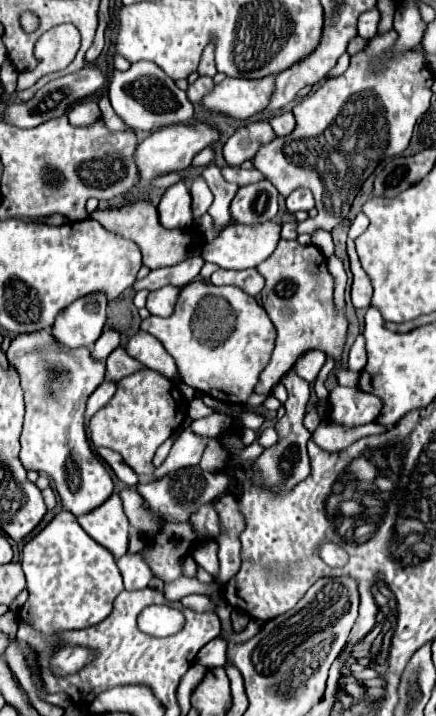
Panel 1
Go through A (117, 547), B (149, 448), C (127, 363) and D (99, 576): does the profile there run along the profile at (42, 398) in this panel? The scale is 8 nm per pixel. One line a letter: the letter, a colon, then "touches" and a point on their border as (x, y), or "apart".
A: touches (96, 508)
B: touches (88, 437)
C: touches (105, 371)
D: touches (70, 512)

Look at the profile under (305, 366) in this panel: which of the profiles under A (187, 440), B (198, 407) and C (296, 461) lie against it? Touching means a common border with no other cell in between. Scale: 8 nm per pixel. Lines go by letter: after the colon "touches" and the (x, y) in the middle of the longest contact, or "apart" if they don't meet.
A: apart
B: apart
C: touches (301, 376)

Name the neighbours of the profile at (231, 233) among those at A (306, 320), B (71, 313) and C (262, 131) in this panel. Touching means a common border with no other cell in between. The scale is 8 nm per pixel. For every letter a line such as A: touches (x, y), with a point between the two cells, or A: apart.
A: touches (270, 254)
B: apart
C: apart

